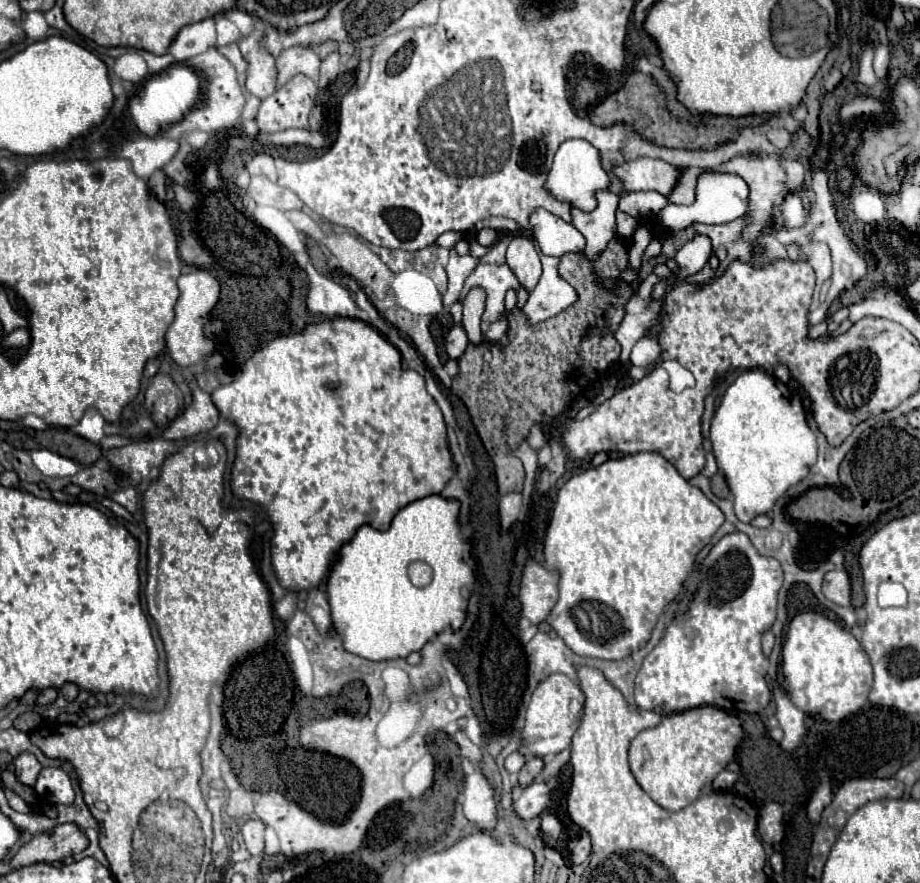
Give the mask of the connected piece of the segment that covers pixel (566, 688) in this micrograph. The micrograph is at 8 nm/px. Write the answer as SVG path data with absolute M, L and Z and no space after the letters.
M553 673L549 675L545 681L541 681L537 685L537 689L533 691L531 703L527 707L527 715L525 715L525 727L523 727L523 739L527 737L535 737L537 741L527 745L521 745L519 753L523 753L525 757L547 757L547 755L557 755L563 749L567 749L571 745L571 737L577 731L579 723L581 723L581 715L583 715L583 701L585 695L579 689L579 685L575 685L567 675L563 673Z

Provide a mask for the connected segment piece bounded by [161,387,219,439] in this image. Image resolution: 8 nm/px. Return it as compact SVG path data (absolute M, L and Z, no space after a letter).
M193 387L193 403L185 409L185 413L181 413L171 427L161 435L165 439L183 439L183 437L191 437L203 431L209 431L217 425L219 419L219 411L211 401L211 395Z

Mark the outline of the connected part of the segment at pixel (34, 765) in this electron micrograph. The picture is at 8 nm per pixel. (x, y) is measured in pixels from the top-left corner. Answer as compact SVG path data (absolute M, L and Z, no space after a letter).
M21 753L19 757L15 757L15 775L21 783L33 787L37 781L37 775L41 771L41 763L35 759L33 753Z

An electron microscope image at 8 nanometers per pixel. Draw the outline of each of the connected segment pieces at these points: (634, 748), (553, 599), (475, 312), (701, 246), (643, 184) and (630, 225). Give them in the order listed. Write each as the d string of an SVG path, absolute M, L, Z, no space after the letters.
M705 705L705 707L687 709L683 713L671 713L671 715L665 715L657 727L641 731L633 739L631 749L629 749L631 771L637 779L637 783L641 785L641 789L655 803L659 803L667 811L679 811L679 809L687 807L691 801L695 801L699 797L699 791L705 785L711 785L713 779L727 767L727 763L733 761L735 749L741 743L741 739L743 739L743 729L741 729L739 719L719 707Z
M531 561L525 565L519 587L521 617L531 623L541 623L549 615L549 609L557 603L557 573L547 571L543 565Z
M475 287L463 301L463 329L467 331L471 345L483 343L483 331L481 331L483 307L485 307L485 291Z
M697 235L695 239L687 241L675 255L675 261L681 267L679 277L687 277L697 273L711 255L711 241L707 235Z
M633 159L615 167L625 191L657 191L669 195L677 183L677 167L659 159Z
M616 211L617 234L623 237L631 237L635 232L638 222L626 213Z

